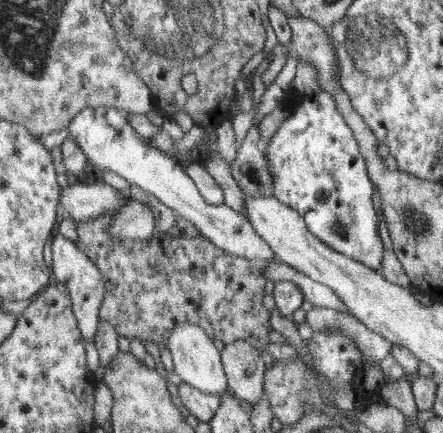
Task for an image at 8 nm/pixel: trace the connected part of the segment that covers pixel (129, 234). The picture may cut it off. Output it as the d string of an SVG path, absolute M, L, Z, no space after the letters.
M129 202L118 211L107 231L113 241L150 238L156 232L152 210L143 203Z

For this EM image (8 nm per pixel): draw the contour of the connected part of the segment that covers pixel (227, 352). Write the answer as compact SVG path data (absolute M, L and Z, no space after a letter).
M240 343L226 345L221 358L229 381L228 388L252 411L253 406L262 399L267 359L252 346Z

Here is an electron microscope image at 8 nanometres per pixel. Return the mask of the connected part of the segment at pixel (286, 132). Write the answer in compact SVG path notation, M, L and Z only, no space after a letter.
M290 88L280 105L284 111L290 112L290 116L282 122L265 148L273 178L273 196L297 210L304 217L308 230L324 244L353 261L381 271L384 244L378 233L378 216L372 201L374 188L352 129L336 108L335 100L322 90L302 93Z

